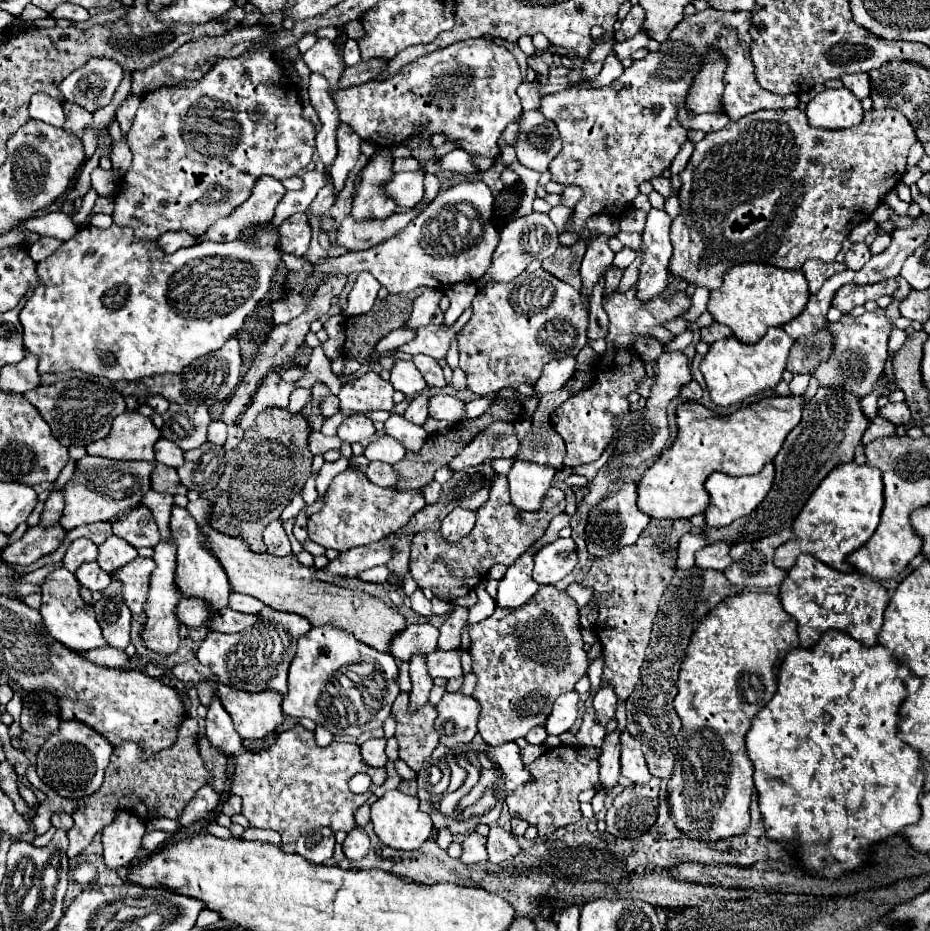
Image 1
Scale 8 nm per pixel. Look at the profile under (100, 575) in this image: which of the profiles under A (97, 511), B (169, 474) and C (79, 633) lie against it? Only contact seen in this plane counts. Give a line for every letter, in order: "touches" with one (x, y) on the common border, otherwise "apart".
A: apart
B: apart
C: touches (76, 579)

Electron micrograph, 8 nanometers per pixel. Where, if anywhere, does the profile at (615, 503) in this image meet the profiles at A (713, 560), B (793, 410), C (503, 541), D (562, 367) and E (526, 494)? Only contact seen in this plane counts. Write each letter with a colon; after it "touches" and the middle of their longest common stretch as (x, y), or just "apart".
A: apart
B: touches (638, 506)
C: apart
D: apart
E: apart

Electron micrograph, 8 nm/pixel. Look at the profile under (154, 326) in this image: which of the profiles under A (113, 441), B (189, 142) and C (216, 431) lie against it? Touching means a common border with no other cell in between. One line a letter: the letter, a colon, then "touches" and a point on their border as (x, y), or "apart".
A: apart
B: touches (132, 233)
C: apart

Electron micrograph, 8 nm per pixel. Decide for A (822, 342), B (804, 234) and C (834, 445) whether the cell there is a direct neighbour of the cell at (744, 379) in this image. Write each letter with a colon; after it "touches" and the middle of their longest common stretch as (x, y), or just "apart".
A: touches (788, 355)
B: apart
C: apart

